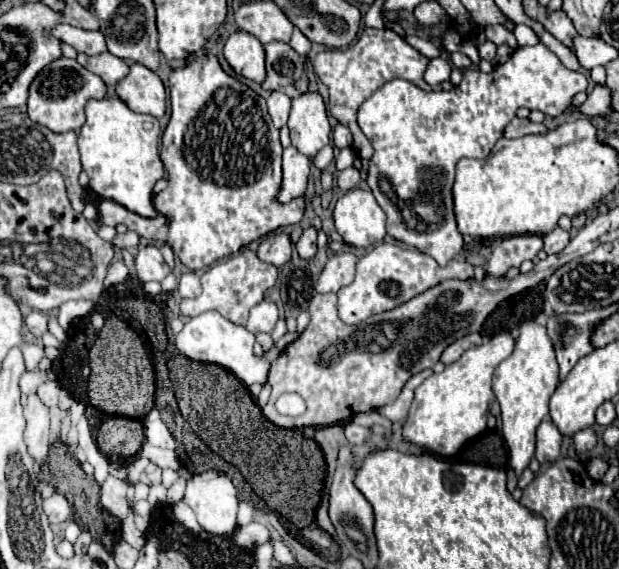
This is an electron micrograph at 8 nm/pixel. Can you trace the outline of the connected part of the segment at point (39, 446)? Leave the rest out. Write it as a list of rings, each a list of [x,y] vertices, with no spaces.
[[[30,395],[28,399],[30,399],[30,407],[24,407],[26,419],[24,441],[36,465],[44,465],[48,449],[50,449],[50,439],[48,439],[50,417],[48,417],[48,409],[38,401],[36,395]]]

